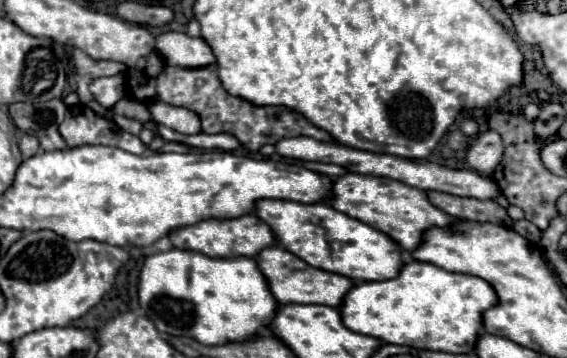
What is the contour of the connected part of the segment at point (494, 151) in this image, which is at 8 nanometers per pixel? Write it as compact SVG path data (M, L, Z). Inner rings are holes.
M495 131L479 133L467 147L467 163L481 175L493 175L503 157L503 141Z

